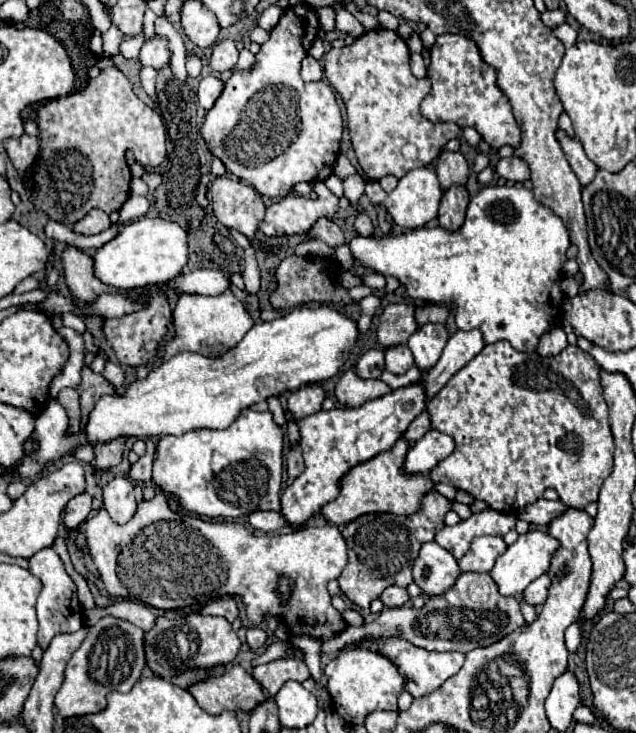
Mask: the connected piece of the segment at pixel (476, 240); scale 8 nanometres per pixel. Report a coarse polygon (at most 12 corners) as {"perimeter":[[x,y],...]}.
{"perimeter":[[523,185],[457,231],[355,237],[365,269],[451,305],[485,345],[537,351],[569,231]]}

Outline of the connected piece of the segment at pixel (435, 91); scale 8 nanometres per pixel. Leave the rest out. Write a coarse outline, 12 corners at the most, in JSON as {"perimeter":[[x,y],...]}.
{"perimeter":[[439,35],[429,121],[473,127],[493,149],[521,129],[495,69],[463,35]]}

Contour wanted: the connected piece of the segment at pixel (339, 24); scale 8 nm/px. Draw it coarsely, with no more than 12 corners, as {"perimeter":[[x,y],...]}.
{"perimeter":[[345,9],[335,11],[335,27],[359,37],[361,23]]}

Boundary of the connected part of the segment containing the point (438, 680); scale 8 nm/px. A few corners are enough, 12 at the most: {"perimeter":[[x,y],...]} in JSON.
{"perimeter":[[365,639],[361,647],[389,657],[425,697],[453,677],[461,653],[417,649],[403,639]]}

